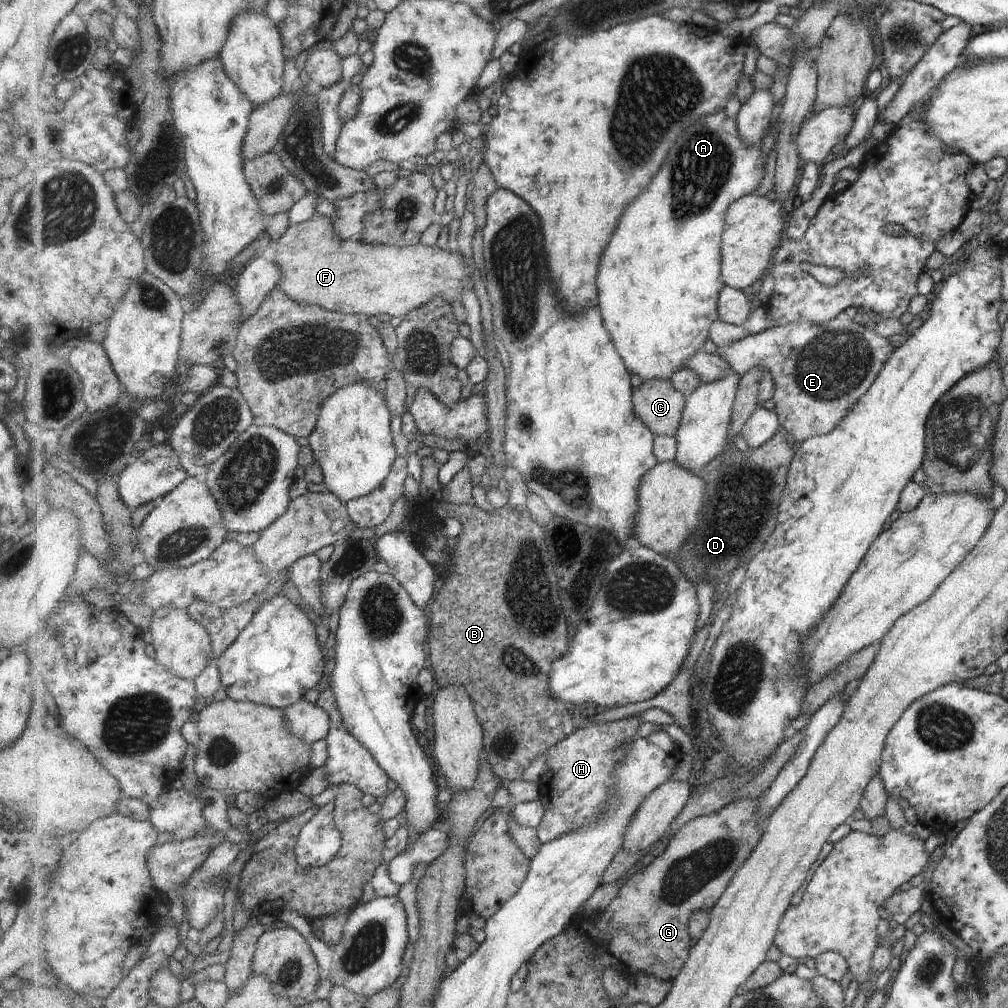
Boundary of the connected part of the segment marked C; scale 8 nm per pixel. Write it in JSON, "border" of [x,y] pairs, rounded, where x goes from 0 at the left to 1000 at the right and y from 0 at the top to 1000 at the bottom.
{"border":[[[661,376],[638,378],[629,385],[630,413],[645,425],[651,433],[671,431],[677,423],[677,412],[681,403],[681,395],[675,391],[668,380]]]}

